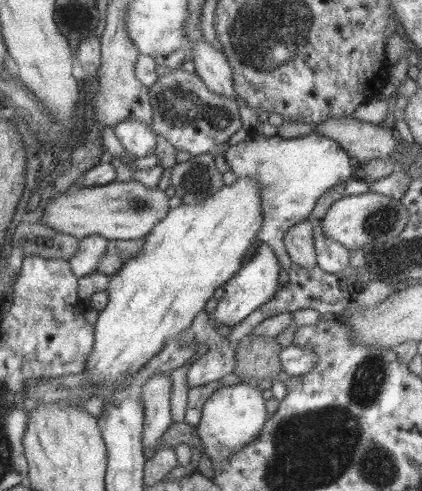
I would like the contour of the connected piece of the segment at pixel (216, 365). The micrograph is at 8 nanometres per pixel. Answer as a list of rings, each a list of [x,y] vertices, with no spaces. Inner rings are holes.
[[[202,309],[196,313],[188,328],[194,340],[203,348],[186,372],[186,385],[189,389],[202,385],[210,387],[222,376],[232,373],[234,368],[235,350],[213,328],[207,316],[208,313]]]

